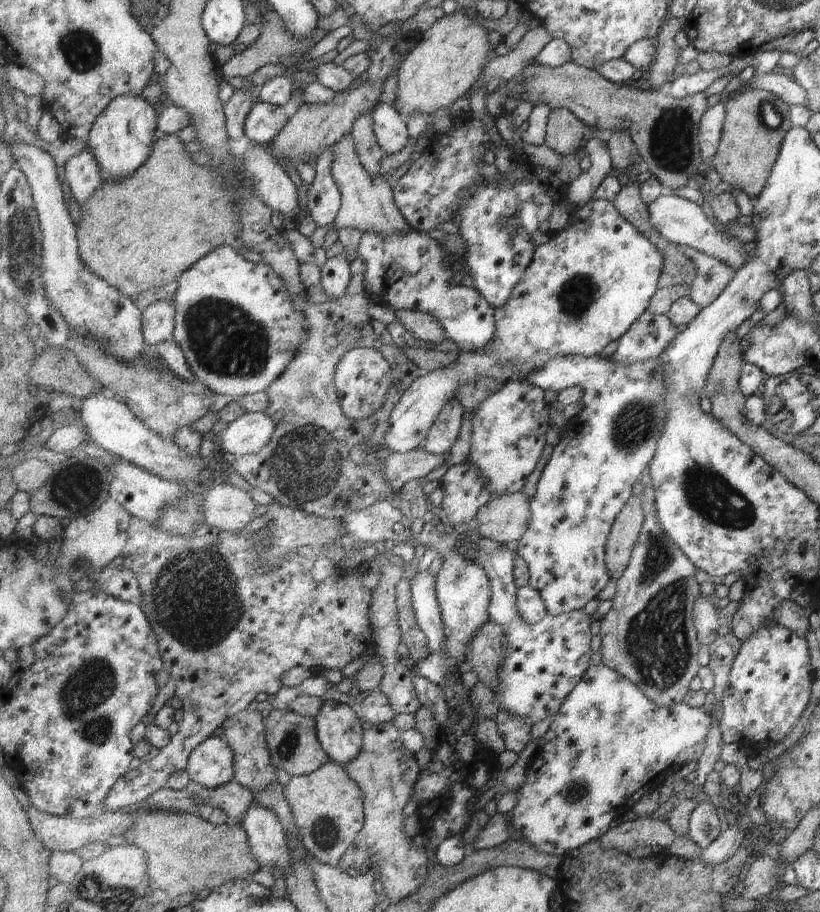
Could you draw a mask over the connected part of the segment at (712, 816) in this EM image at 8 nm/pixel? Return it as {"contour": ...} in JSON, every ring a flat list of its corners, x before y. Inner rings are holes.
{"contour":[[710,802,699,803,690,816,689,838,701,849,707,848,720,833,715,809]]}

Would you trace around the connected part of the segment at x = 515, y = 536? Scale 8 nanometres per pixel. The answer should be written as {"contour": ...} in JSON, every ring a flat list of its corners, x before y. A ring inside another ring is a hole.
{"contour":[[521,491,499,496,479,511,479,518,483,538,514,547,531,524,530,498]]}

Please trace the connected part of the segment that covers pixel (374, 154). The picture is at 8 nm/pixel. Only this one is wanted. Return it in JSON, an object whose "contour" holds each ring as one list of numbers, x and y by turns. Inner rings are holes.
{"contour":[[372,112,361,114,355,120,354,131,351,136,354,139,359,158,367,168,367,172,371,172,371,176,378,176,382,175,381,160,386,154,377,140,373,124,375,122]]}

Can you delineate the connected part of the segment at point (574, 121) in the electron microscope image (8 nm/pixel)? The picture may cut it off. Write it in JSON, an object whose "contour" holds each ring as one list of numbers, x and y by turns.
{"contour":[[552,109,546,146,563,156,575,155,598,135,600,135,599,130,583,122,571,110]]}

